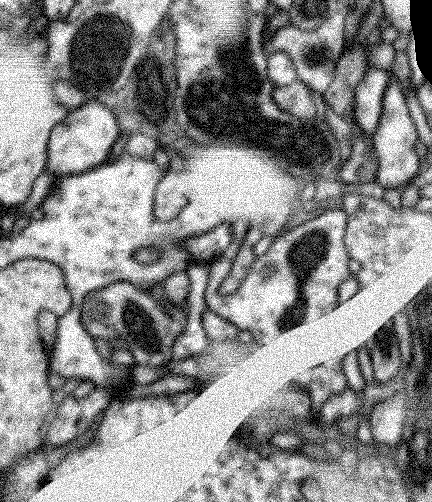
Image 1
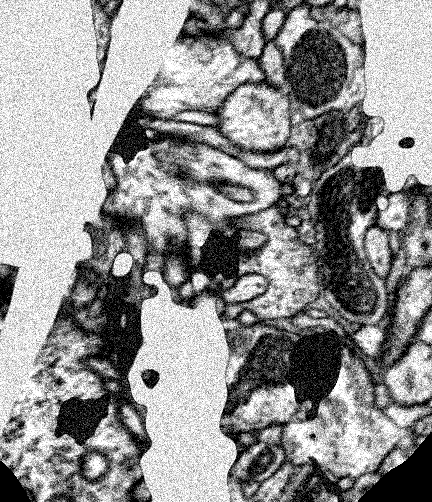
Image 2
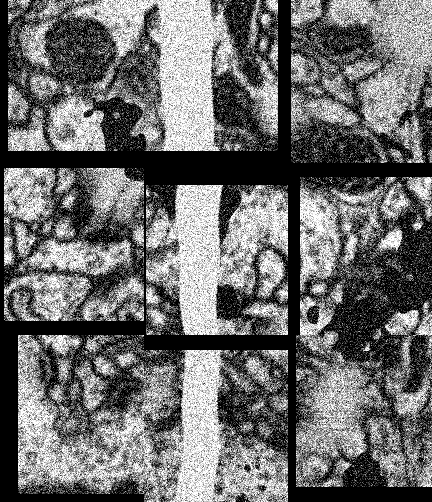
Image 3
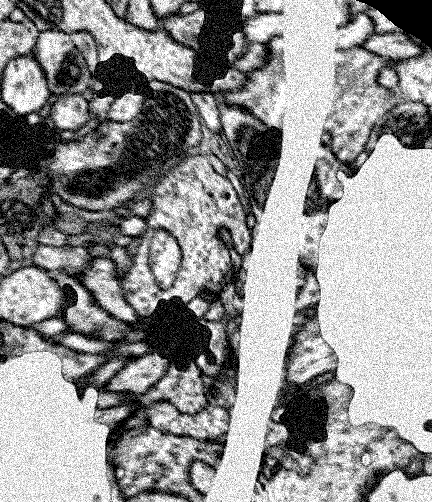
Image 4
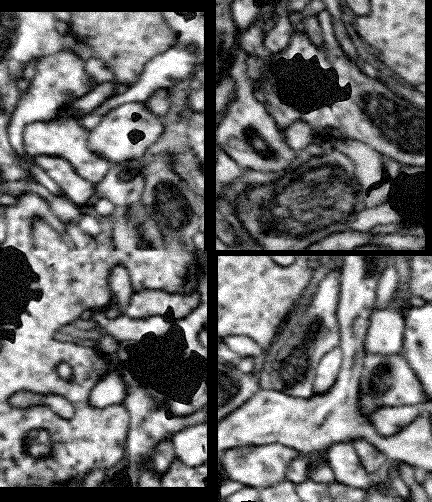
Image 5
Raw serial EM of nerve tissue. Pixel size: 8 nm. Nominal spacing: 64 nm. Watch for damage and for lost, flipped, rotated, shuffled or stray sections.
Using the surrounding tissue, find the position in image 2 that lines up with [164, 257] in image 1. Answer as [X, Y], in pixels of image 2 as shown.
[182, 247]

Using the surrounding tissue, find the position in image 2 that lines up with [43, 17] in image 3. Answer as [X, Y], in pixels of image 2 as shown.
[317, 18]

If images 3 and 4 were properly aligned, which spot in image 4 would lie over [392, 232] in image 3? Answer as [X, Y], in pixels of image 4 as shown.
[228, 124]

